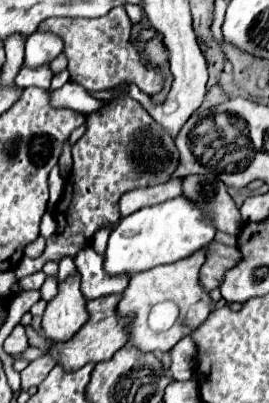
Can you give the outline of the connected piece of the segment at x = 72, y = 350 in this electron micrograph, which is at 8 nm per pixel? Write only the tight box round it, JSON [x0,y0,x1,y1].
[46,295,126,371]

